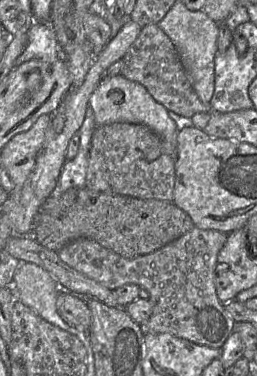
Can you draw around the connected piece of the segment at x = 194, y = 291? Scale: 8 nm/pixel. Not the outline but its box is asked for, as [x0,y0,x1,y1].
[57,227,233,349]

